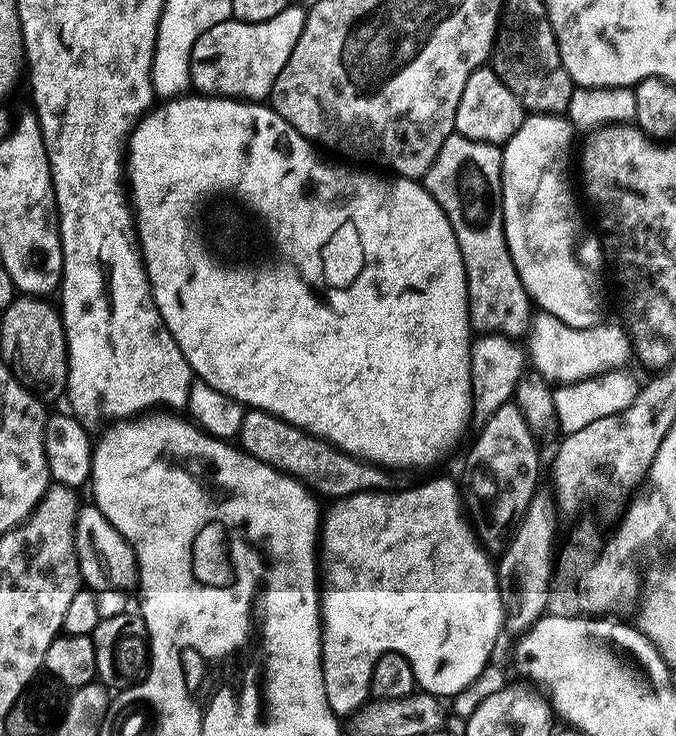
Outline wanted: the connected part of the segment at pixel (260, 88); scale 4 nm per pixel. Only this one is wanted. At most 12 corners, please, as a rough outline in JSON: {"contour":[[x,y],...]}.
{"contour":[[305,9],[226,19],[194,42],[197,93],[264,102]]}

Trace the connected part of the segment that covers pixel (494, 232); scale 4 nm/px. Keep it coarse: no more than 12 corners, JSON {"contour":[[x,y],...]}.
{"contour":[[453,134],[422,183],[458,238],[468,319],[520,338],[497,145]]}

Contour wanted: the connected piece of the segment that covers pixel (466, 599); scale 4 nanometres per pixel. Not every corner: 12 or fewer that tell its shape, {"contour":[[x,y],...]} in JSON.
{"contour":[[452,480],[322,516],[338,718],[387,652],[453,698],[504,627]]}

